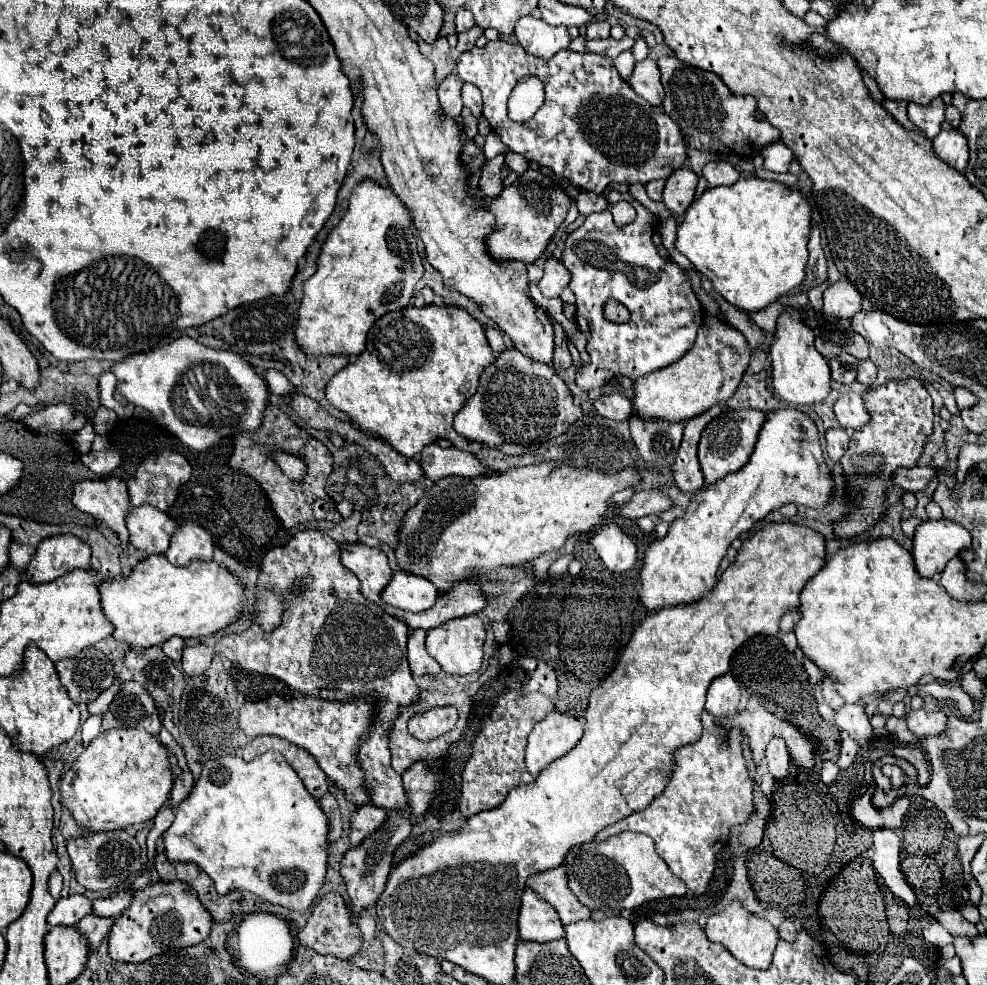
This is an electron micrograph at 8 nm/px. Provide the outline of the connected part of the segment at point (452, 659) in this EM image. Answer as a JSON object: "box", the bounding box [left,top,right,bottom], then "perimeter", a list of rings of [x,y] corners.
{"box":[427,614,485,674],"perimeter":[[[477,614],[453,618],[427,632],[427,652],[441,664],[443,672],[447,674],[477,672],[483,662],[483,642],[485,642],[485,626]]]}

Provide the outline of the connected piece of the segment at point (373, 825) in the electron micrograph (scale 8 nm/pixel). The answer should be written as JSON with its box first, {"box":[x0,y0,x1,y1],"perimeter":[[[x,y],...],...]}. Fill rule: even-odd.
{"box":[351,804,387,846],"perimeter":[[[365,804],[365,808],[355,810],[355,814],[351,816],[351,844],[359,846],[365,838],[369,838],[385,822],[387,822],[387,812],[383,808]]]}

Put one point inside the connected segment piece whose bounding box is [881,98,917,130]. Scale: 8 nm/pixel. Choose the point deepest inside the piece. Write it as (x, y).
(897, 108)

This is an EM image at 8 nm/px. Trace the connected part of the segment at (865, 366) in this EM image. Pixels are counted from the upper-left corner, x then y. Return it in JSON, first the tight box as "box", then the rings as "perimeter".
{"box":[857,360,877,386],"perimeter":[[[859,360],[857,366],[857,382],[865,384],[865,386],[873,386],[877,380],[877,368],[871,360]]]}

